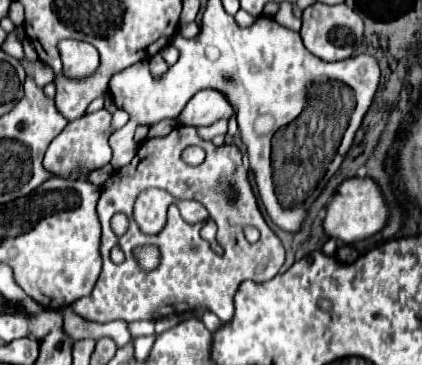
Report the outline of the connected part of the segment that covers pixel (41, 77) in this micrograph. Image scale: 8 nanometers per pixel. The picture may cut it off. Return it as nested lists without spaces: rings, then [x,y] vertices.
[[[22,61],[22,65],[24,65],[26,73],[30,73],[30,75],[36,79],[36,83],[38,83],[40,87],[44,87],[46,83],[52,83],[52,81],[56,79],[54,71],[52,71],[48,65],[44,65],[42,61],[36,61],[34,65],[32,65],[32,63],[24,63],[24,61]]]

